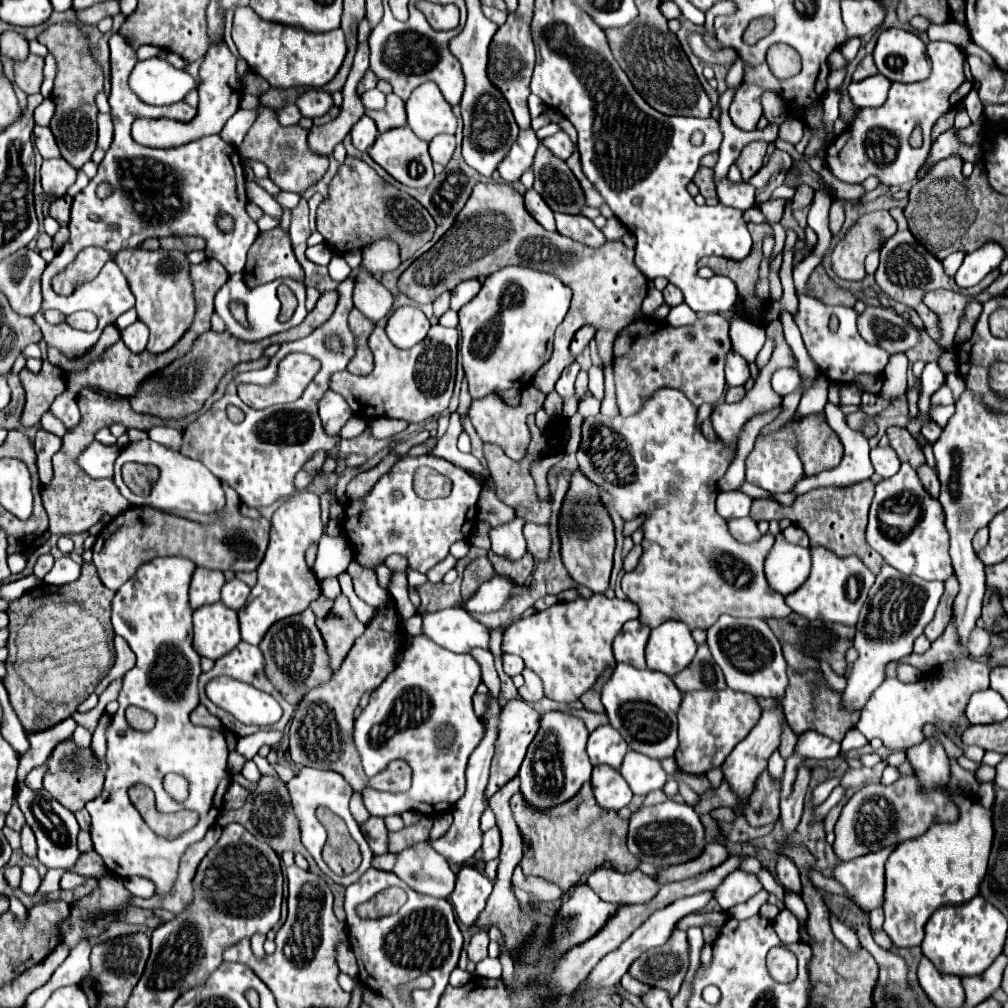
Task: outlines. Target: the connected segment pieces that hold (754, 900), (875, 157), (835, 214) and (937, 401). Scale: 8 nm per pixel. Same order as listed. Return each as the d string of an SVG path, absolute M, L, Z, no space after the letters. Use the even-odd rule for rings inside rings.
M762 890L762 892L758 892L756 896L752 896L748 902L744 902L744 904L740 904L740 906L734 906L728 914L730 914L732 918L736 918L736 920L746 920L746 918L758 914L758 910L760 910L760 906L766 902L766 898L768 898L768 892Z
M930 42L926 48L932 62L930 78L914 84L894 82L888 92L888 100L882 106L860 110L850 128L826 146L826 166L840 182L862 184L868 176L880 178L880 182L890 188L916 182L916 174L926 162L932 146L930 132L934 122L944 112L960 104L974 88L974 78L966 66L966 54L960 46L950 42ZM914 124L922 124L924 142L920 148L910 148L908 144Z
M836 198L830 206L830 232L836 236L844 224L844 200Z
M943 385L937 392L935 392L931 397L931 405L945 405L954 404L952 391Z

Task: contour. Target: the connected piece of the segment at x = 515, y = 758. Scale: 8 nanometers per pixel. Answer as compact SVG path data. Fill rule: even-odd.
M510 700L506 702L506 706L502 708L500 714L500 726L498 726L498 740L496 740L496 754L492 760L492 772L490 772L490 782L486 788L486 796L490 798L496 790L500 790L500 786L504 786L506 782L510 782L512 778L518 776L520 770L520 762L524 760L524 754L532 742L532 738L536 736L536 730L540 728L540 718L542 712L534 710L528 702L524 700Z

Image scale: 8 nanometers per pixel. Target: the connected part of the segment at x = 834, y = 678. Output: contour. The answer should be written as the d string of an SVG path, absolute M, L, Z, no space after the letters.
M822 662L820 668L824 670L824 676L826 676L826 682L828 682L830 688L834 688L834 690L844 690L844 686L846 686L846 678L844 678L844 676L838 676L838 674L830 668L828 662Z

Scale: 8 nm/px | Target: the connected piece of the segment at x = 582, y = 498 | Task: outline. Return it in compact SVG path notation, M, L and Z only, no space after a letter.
M580 472L572 474L572 484L564 500L564 514L560 514L560 540L562 540L562 562L570 576L590 588L592 592L606 592L612 572L614 554L614 524L598 498L598 488Z

